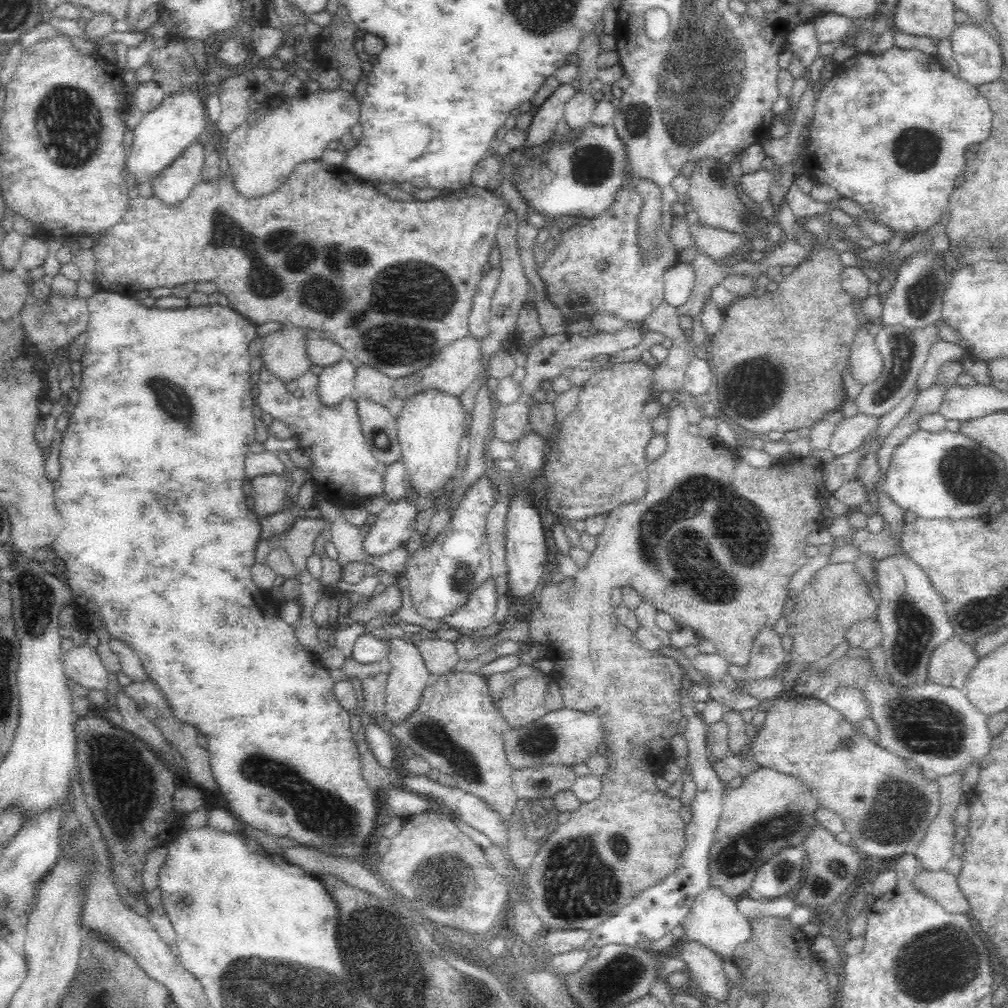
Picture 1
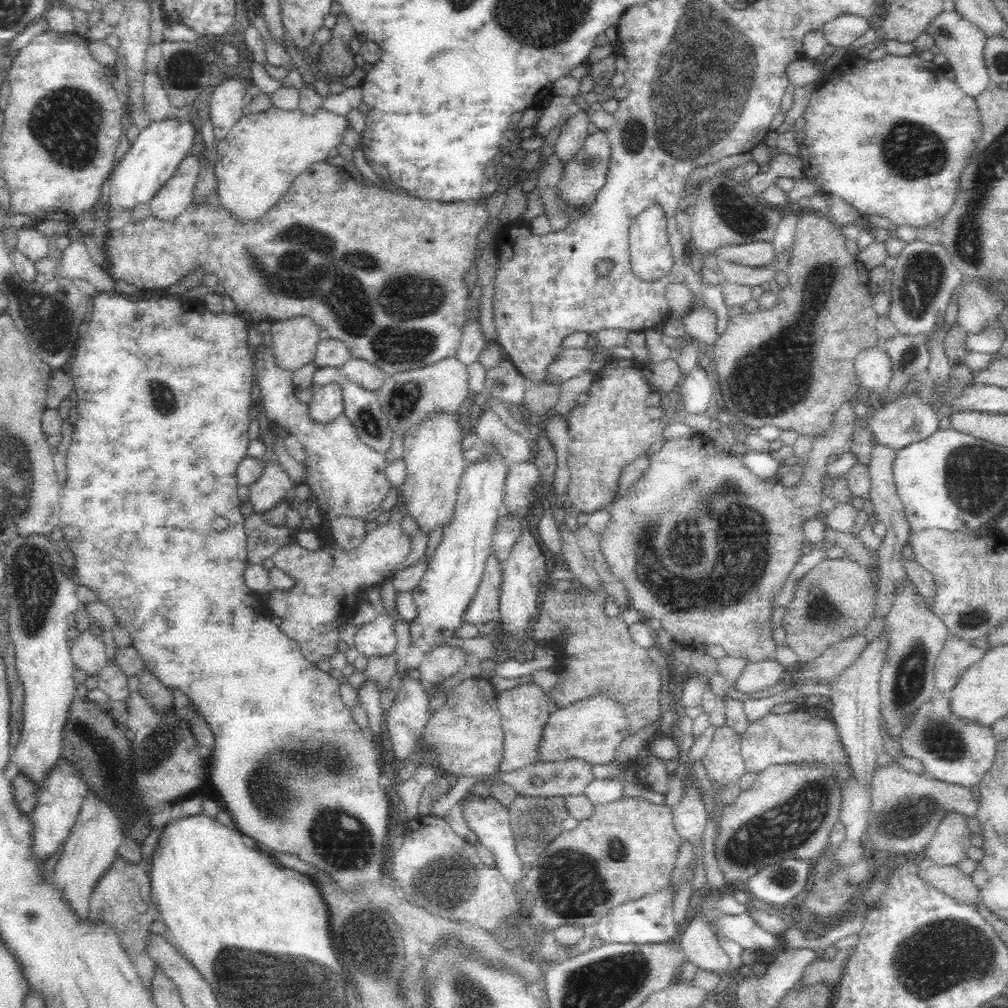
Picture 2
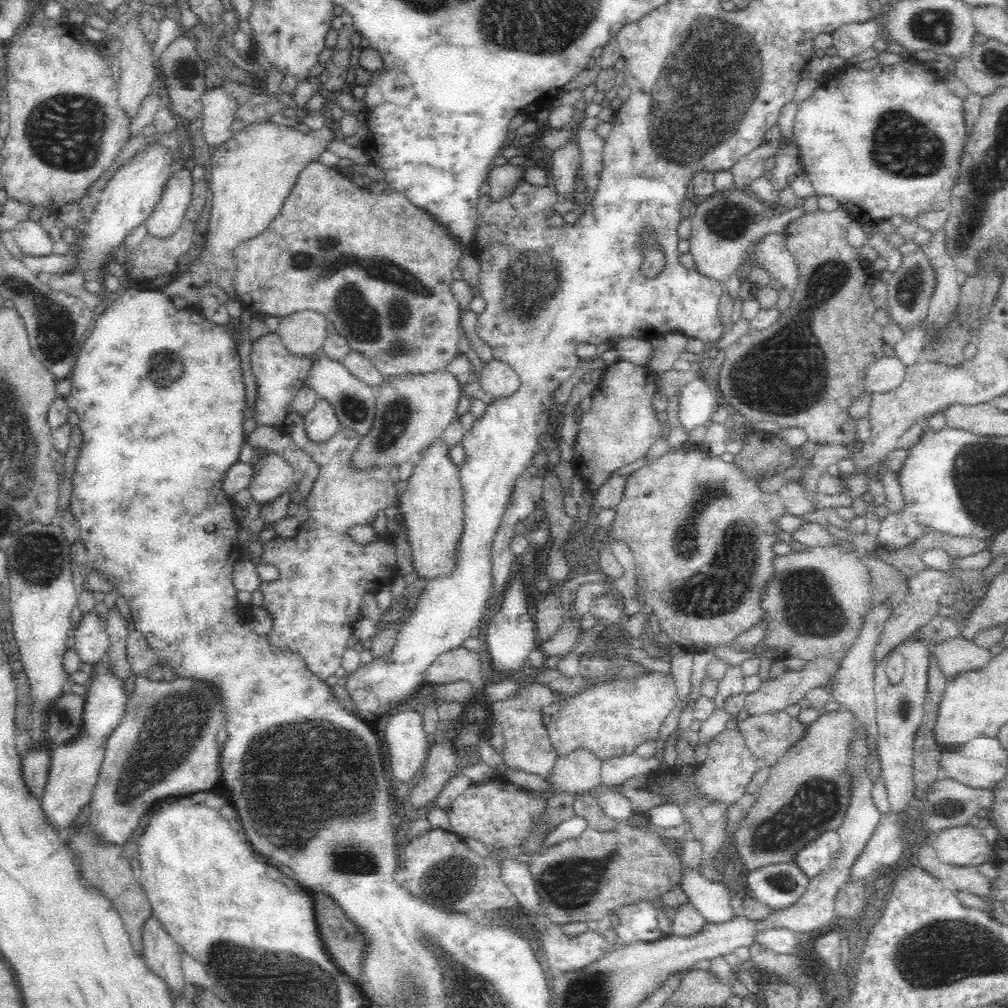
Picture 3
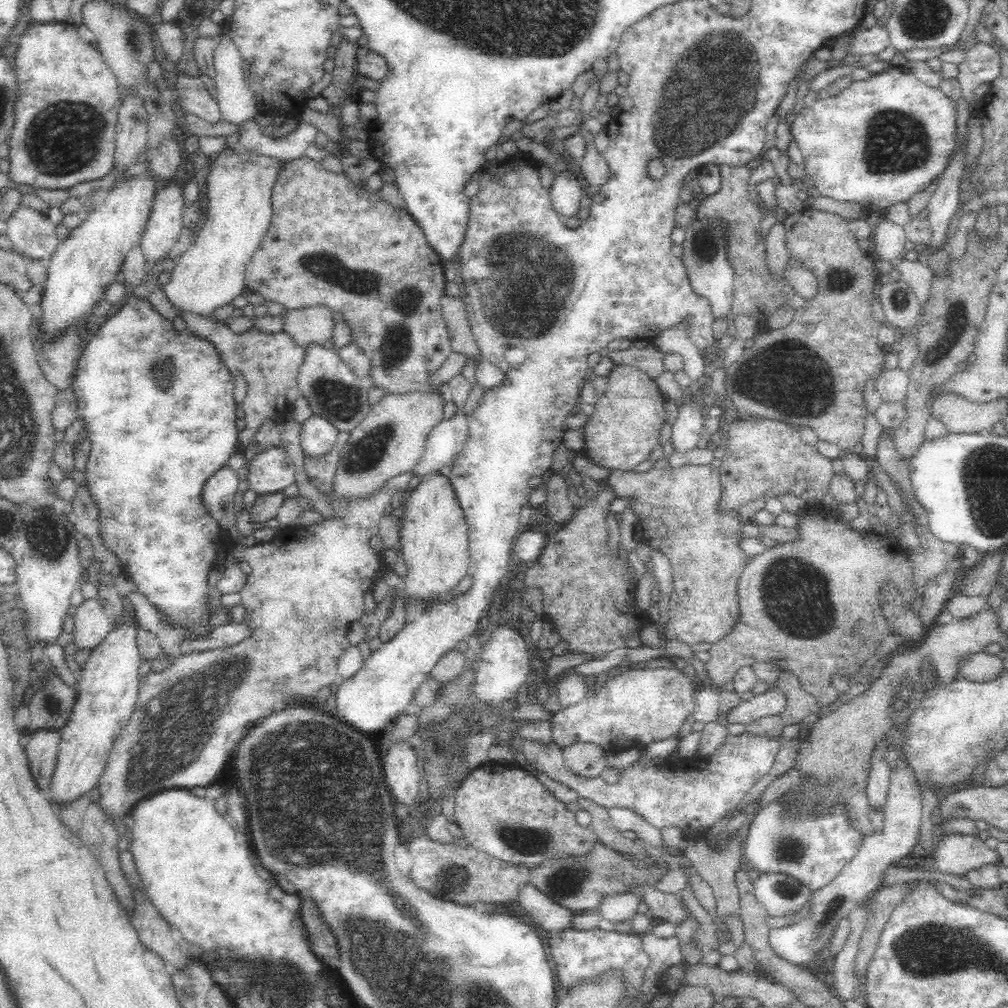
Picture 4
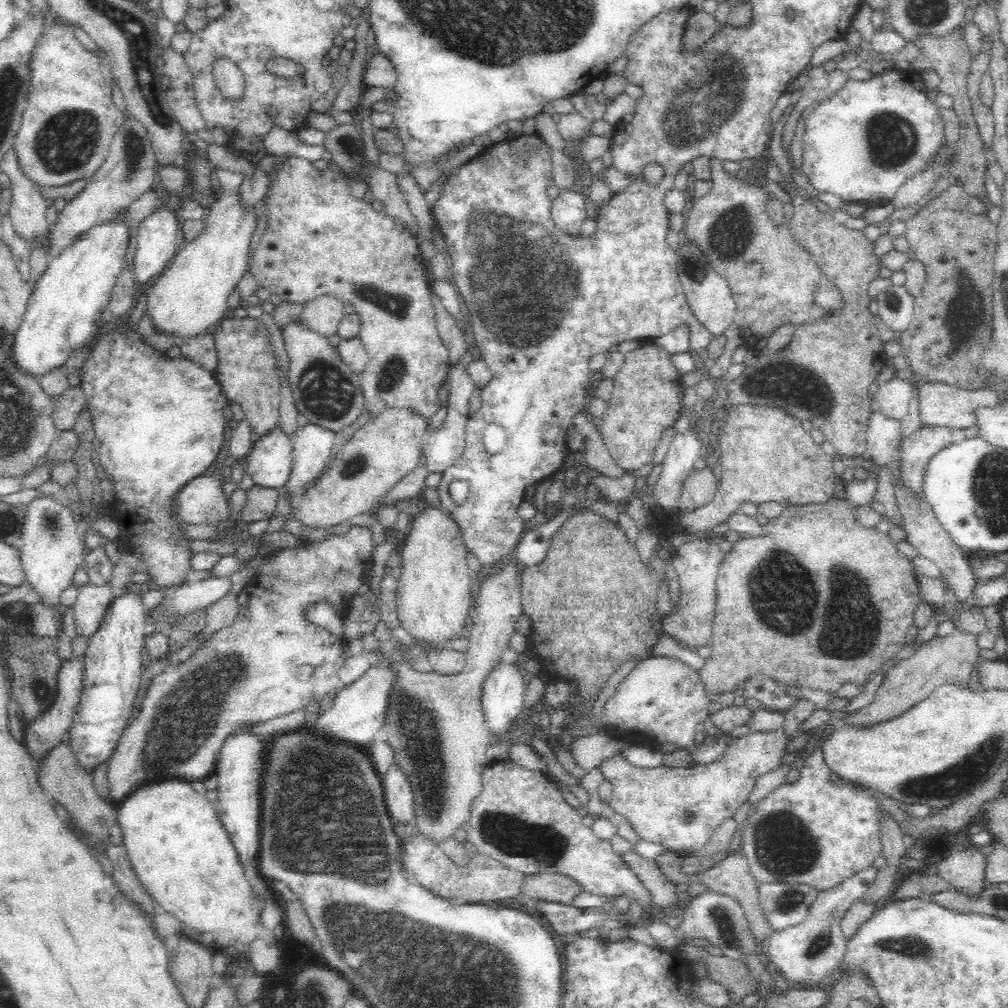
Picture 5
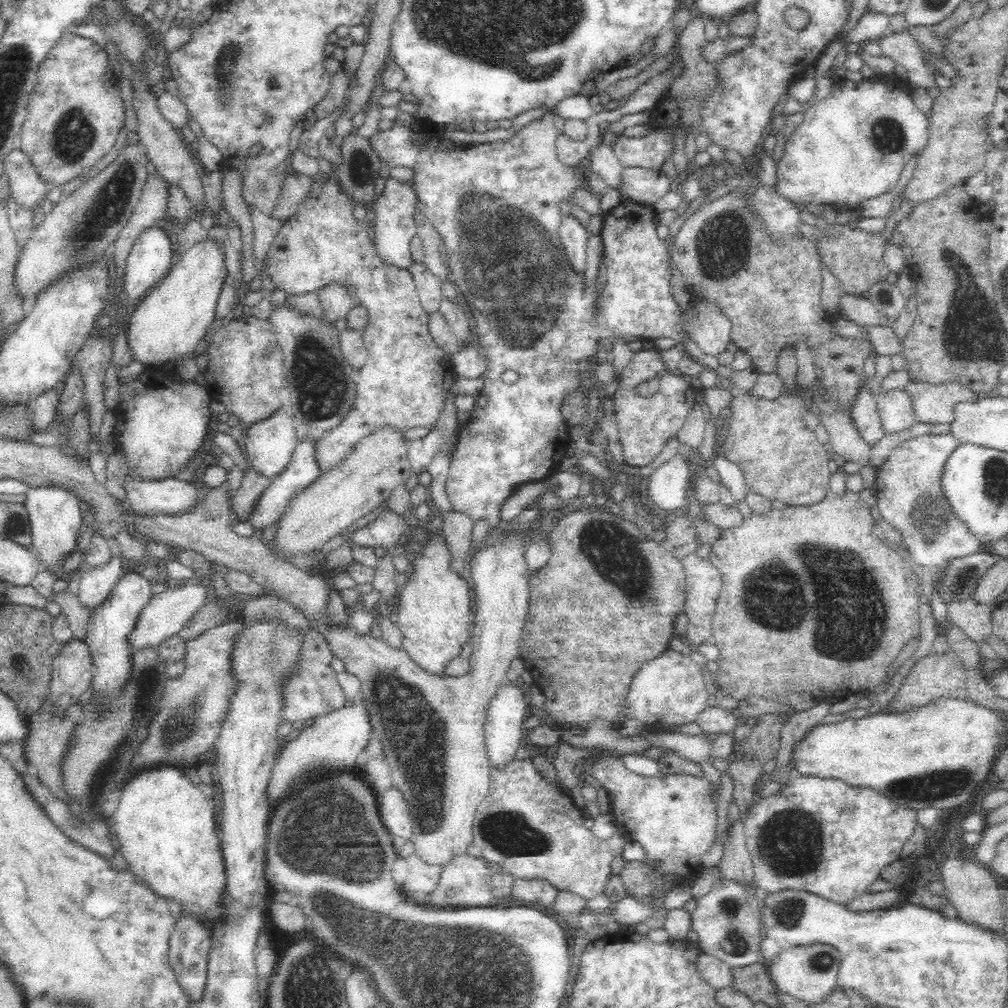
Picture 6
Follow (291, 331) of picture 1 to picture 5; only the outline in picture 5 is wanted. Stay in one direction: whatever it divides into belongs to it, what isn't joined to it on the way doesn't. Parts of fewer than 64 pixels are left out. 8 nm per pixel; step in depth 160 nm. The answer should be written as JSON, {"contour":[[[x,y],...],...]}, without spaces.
{"contour":[[[319,296],[303,305],[296,321],[300,326],[328,338],[336,334],[338,323],[343,316],[341,302],[331,296]]]}

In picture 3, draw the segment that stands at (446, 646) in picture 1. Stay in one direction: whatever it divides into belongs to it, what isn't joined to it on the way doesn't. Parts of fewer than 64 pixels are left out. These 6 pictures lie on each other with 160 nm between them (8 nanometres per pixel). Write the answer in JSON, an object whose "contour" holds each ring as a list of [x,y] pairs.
{"contour":[[[459,647],[440,654],[423,674],[425,683],[441,685],[456,680],[467,680],[476,690],[482,690],[482,658],[478,651]]]}

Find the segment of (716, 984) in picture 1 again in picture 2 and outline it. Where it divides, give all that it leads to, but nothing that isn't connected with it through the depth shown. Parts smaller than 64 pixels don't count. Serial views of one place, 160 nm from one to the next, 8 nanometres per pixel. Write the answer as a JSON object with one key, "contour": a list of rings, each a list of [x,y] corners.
{"contour":[[[700,914],[692,919],[681,934],[680,946],[686,960],[696,968],[722,976],[730,967],[730,958]]]}

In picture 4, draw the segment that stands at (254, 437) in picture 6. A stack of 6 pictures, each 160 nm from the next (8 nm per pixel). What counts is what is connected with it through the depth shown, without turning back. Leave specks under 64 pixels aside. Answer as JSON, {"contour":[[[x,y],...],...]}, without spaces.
{"contour":[[[268,448],[250,461],[245,478],[257,495],[274,494],[295,483],[295,464],[283,449]]]}

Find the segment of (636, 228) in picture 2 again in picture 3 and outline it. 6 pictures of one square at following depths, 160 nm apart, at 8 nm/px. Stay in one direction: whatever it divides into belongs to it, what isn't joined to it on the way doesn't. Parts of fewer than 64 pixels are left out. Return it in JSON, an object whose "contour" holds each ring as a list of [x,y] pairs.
{"contour":[[[650,225],[639,230],[638,243],[642,245],[642,260],[638,272],[644,278],[656,278],[666,268],[666,252],[660,246],[656,233]]]}

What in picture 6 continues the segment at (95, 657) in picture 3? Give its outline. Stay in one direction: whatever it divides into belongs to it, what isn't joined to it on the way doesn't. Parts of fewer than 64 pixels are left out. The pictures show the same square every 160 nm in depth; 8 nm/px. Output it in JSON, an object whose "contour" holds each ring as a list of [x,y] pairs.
{"contour":[[[115,552],[106,566],[102,566],[98,570],[84,570],[80,575],[80,586],[77,594],[78,603],[82,604],[84,609],[92,612],[106,601],[106,598],[127,573],[124,562],[124,556]]]}

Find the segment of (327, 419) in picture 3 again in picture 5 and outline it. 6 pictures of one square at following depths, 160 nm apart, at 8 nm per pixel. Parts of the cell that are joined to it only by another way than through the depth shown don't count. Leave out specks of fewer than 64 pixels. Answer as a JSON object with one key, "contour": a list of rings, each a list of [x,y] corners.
{"contour":[[[312,423],[300,427],[296,434],[292,474],[287,484],[284,484],[284,490],[289,496],[301,493],[308,482],[323,470],[336,436],[333,430]]]}

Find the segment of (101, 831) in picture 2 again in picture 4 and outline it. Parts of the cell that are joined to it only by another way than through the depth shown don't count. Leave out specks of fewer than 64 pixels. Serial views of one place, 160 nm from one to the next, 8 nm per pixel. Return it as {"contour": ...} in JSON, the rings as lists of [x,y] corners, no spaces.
{"contour":[[[339,431],[332,450],[329,450],[326,454],[312,456],[310,453],[303,451],[303,461],[307,479],[312,486],[315,486],[318,491],[325,494],[328,500],[330,500],[330,510],[334,512],[332,516],[324,516],[320,522],[310,524],[310,526],[306,524],[306,528],[300,528],[300,530],[296,532],[296,540],[294,540],[294,542],[298,542],[298,544],[282,544],[283,531],[279,529],[277,535],[269,541],[256,542],[251,546],[237,544],[236,548],[234,548],[232,554],[234,554],[235,560],[238,562],[246,562],[246,564],[252,567],[252,572],[248,574],[248,585],[240,592],[241,603],[247,609],[244,625],[250,627],[250,635],[235,646],[206,650],[204,652],[192,652],[192,654],[186,654],[186,656],[181,655],[172,665],[162,670],[162,672],[150,671],[143,677],[139,677],[135,708],[128,720],[128,724],[122,728],[120,736],[112,743],[106,768],[101,774],[98,785],[98,792],[100,792],[98,805],[113,824],[114,830],[120,830],[118,836],[122,836],[126,828],[130,828],[129,819],[131,811],[140,801],[146,800],[146,798],[150,798],[154,796],[154,794],[162,791],[172,790],[172,788],[186,788],[186,790],[190,790],[190,788],[194,788],[194,786],[210,786],[210,784],[214,784],[214,782],[218,780],[218,776],[222,774],[222,770],[226,768],[226,762],[228,762],[226,758],[229,756],[226,756],[226,752],[224,752],[224,740],[226,740],[226,736],[228,736],[232,730],[236,730],[236,726],[244,726],[247,728],[256,722],[257,719],[262,718],[262,716],[264,716],[263,714],[267,713],[270,709],[280,707],[281,703],[284,702],[284,698],[288,698],[288,696],[294,695],[294,697],[302,698],[312,697],[322,687],[328,687],[334,683],[334,680],[336,680],[336,677],[339,675],[338,662],[340,656],[351,646],[347,637],[351,625],[355,621],[358,621],[360,616],[365,615],[365,595],[371,593],[377,577],[384,572],[384,561],[381,555],[376,553],[369,545],[368,539],[379,531],[379,522],[384,516],[383,511],[386,506],[390,506],[393,495],[396,492],[402,492],[404,494],[404,490],[408,490],[408,482],[412,479],[409,473],[388,477],[380,488],[363,497],[346,497],[346,495],[338,494],[335,485],[336,470],[342,449],[346,446],[349,438],[350,431]]]}

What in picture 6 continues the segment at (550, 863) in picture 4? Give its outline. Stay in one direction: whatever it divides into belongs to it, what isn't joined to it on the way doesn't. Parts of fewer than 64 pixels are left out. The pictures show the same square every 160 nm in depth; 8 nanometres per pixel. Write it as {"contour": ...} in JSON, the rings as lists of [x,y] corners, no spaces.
{"contour":[[[516,879],[511,898],[520,898],[536,908],[550,908],[561,890],[548,879]]]}

